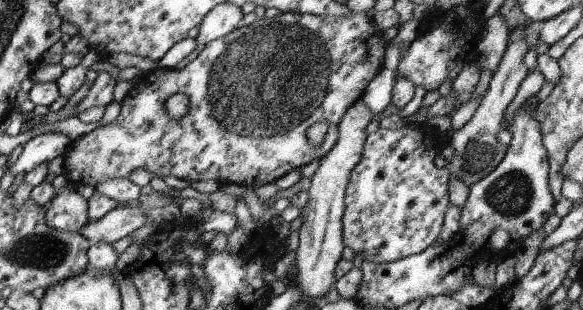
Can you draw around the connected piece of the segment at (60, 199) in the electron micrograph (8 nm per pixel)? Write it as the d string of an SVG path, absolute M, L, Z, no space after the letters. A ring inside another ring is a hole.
M66 182L66 185L50 200L44 216L46 226L53 232L79 233L86 222L89 222L86 217L87 202L76 189L76 186Z

